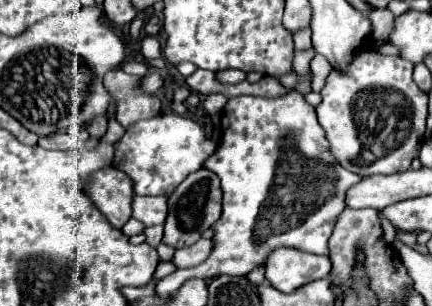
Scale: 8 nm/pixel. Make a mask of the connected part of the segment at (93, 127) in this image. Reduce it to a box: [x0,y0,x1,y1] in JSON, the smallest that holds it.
[87,115,107,137]

